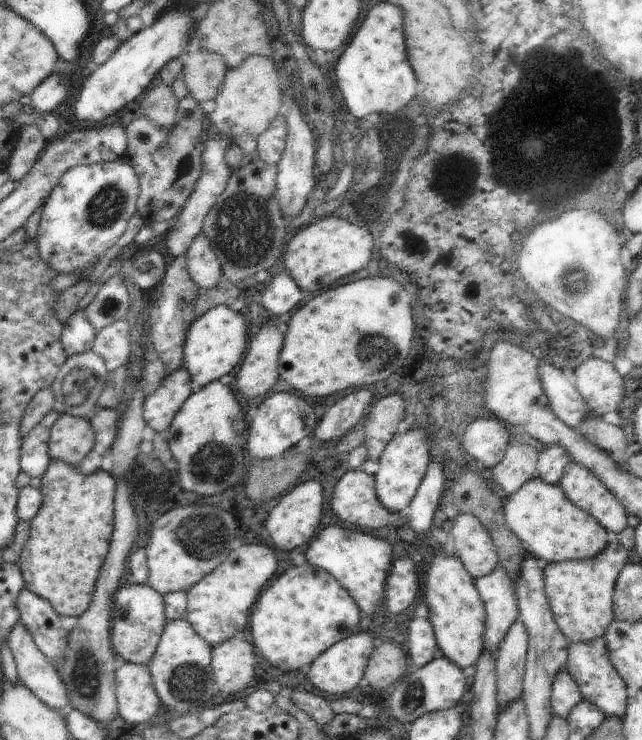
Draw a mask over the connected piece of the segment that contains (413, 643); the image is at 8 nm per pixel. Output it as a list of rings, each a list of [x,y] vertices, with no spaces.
[[[426,617],[413,618],[408,626],[408,638],[404,642],[407,654],[412,658],[412,670],[426,666],[439,649],[431,620]]]

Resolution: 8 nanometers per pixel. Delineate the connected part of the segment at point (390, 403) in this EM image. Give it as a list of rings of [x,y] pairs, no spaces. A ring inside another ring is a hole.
[[[390,394],[386,398],[374,400],[361,427],[365,430],[365,444],[368,456],[377,461],[382,451],[397,434],[398,424],[404,418],[404,398],[400,394]]]

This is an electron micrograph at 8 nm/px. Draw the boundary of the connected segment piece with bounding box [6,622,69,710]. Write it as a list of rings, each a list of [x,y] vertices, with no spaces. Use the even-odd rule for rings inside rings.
[[[16,623],[6,638],[17,666],[18,679],[53,709],[67,704],[68,694],[55,666],[40,652],[30,631]]]

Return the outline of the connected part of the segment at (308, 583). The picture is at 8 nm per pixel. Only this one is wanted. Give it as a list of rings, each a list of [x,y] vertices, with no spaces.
[[[306,563],[300,568],[290,568],[278,580],[276,577],[261,592],[254,610],[249,617],[253,646],[267,658],[272,666],[284,673],[300,670],[306,664],[312,664],[325,650],[337,642],[360,630],[361,610],[350,593],[334,578],[332,574],[317,566]]]

